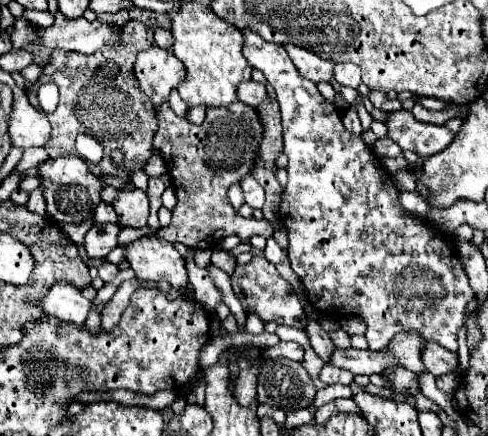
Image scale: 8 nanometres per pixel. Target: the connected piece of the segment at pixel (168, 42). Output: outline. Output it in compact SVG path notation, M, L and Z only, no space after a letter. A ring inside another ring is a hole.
M158 28L158 30L154 32L154 44L160 46L160 48L170 50L170 48L172 48L172 32L166 30L166 28Z

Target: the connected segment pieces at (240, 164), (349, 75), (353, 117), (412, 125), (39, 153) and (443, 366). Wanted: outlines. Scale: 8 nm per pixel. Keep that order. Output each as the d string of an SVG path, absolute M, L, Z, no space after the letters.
M164 102L164 106L158 108L158 132L154 134L152 148L166 160L178 202L172 210L172 222L150 236L164 238L168 242L182 242L194 250L216 248L222 238L230 234L238 234L242 242L256 234L262 234L264 238L274 236L278 230L276 222L266 222L264 218L260 222L246 220L238 216L226 198L228 186L240 182L252 172L262 136L264 126L256 108L244 106L242 102L234 102L232 108L208 108L202 124L190 124L186 118L176 116L168 102Z
M336 64L334 78L344 86L356 88L360 84L360 68L356 64Z
M350 106L350 108L344 112L342 122L344 122L344 126L346 126L350 132L354 132L354 134L360 134L360 132L362 132L362 124L360 124L360 118L358 118L358 112L356 112L354 106Z
M398 110L390 112L388 136L398 142L402 150L412 150L422 158L430 158L432 154L448 148L456 134L450 132L446 126L420 122L408 110Z
M28 148L28 150L24 150L24 156L22 156L22 160L16 164L16 170L19 172L26 172L28 168L36 168L36 166L40 166L40 162L46 162L50 156L48 156L48 152L44 150L44 148Z
M434 342L424 346L422 362L430 374L436 378L442 374L452 374L458 368L458 356L450 350L444 350L442 346L436 346Z

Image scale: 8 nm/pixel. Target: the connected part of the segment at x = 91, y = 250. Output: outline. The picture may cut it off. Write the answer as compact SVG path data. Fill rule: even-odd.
M94 224L88 234L86 234L86 252L90 258L104 258L108 256L108 252L118 246L116 242L116 234L118 234L118 226L116 224Z

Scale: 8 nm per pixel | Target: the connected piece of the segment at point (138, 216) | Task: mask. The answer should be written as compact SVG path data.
M120 190L118 198L114 200L114 210L122 222L122 226L130 228L144 228L150 216L150 206L148 206L148 196L144 190Z

